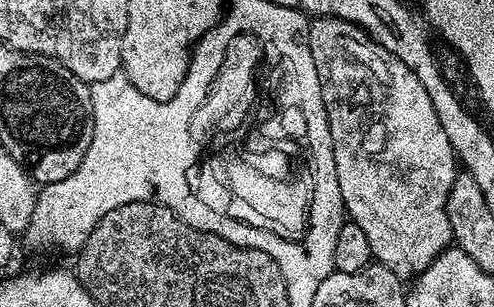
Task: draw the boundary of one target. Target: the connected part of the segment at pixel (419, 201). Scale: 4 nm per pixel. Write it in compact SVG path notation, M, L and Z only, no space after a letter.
M314 17L309 20L308 34L312 49L312 61L316 65L316 73L320 77L322 100L330 126L332 149L336 157L336 177L340 181L340 197L342 204L346 206L349 222L360 225L360 230L368 237L368 245L372 245L374 259L380 265L392 269L392 273L396 273L398 279L413 281L420 273L424 273L424 269L428 269L428 265L432 265L432 261L441 251L445 251L452 243L452 232L446 212L448 195L456 174L456 156L452 149L452 141L448 141L448 133L444 133L444 125L440 125L440 117L436 117L436 108L432 105L432 97L428 97L428 89L424 89L424 85L420 85L420 77L416 77L416 73L412 73L412 69L408 69L408 65L404 65L404 61L400 61L400 57L388 53L388 49L384 49L384 45L376 42L364 28L343 19Z

